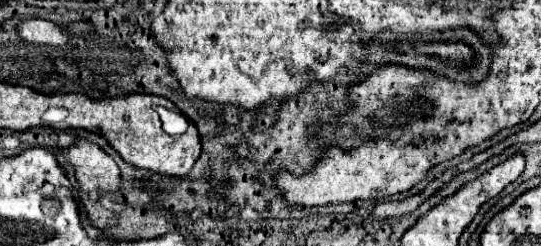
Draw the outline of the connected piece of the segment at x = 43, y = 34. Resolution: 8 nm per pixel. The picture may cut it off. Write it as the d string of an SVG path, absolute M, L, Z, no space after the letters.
M25 20L19 28L19 36L27 42L35 44L51 44L55 48L61 48L69 40L69 32L61 30L59 26L47 22L47 20Z

